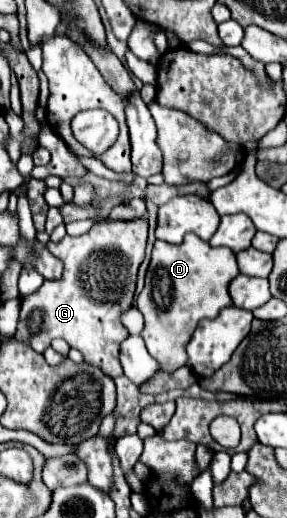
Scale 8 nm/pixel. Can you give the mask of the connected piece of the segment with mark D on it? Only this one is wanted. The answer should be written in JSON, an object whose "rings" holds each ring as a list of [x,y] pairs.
{"rings":[[[187,235],[183,245],[155,241],[151,263],[145,275],[145,287],[137,297],[137,307],[145,317],[141,337],[147,351],[167,373],[187,363],[185,345],[197,323],[205,317],[217,317],[221,309],[233,305],[229,283],[239,275],[235,253],[227,247],[211,247],[195,235]]]}

